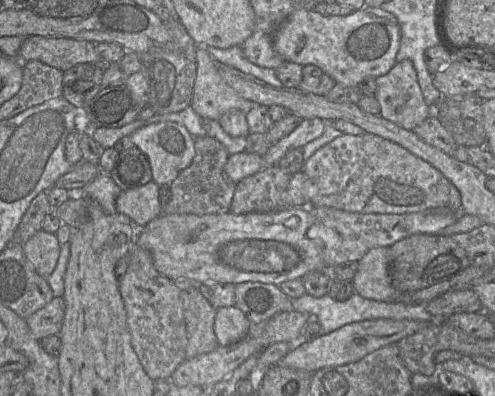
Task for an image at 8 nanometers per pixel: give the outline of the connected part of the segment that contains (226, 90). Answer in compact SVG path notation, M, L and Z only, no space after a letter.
M197 45L196 64L197 75L190 106L200 116L218 121L218 119L227 111L237 109L247 113L254 105L258 105L241 97L226 83L218 70L218 61L211 56L204 46Z

